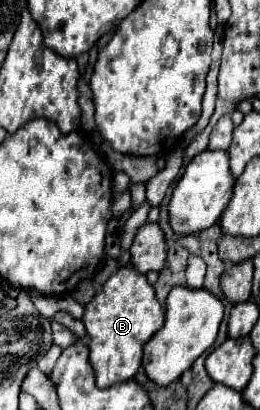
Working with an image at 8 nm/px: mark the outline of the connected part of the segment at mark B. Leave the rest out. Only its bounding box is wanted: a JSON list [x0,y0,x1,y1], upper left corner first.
[83,267,165,389]

